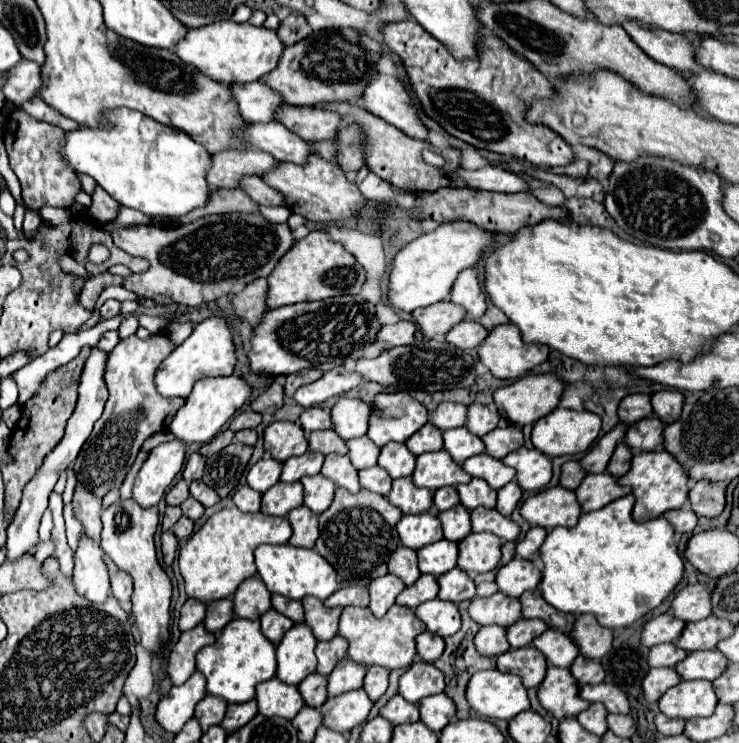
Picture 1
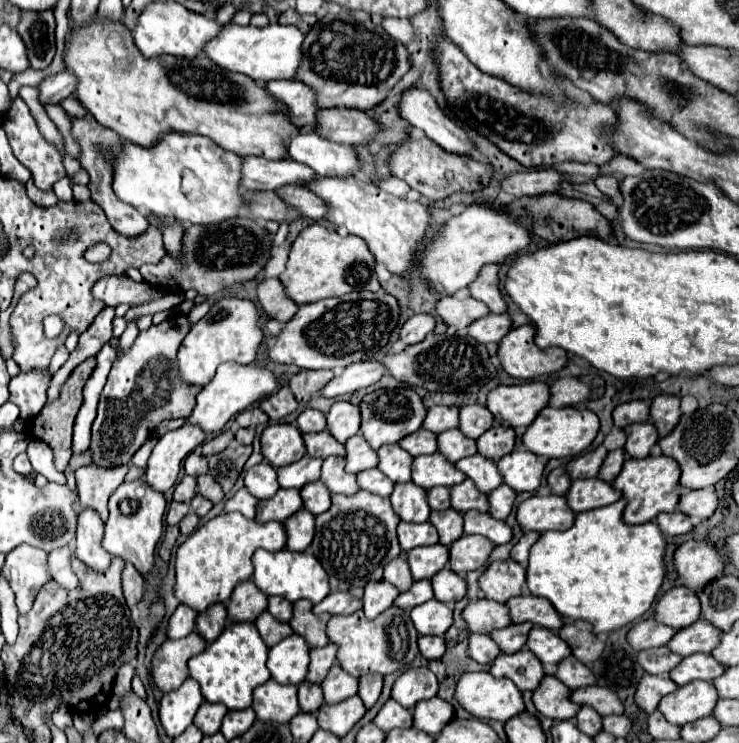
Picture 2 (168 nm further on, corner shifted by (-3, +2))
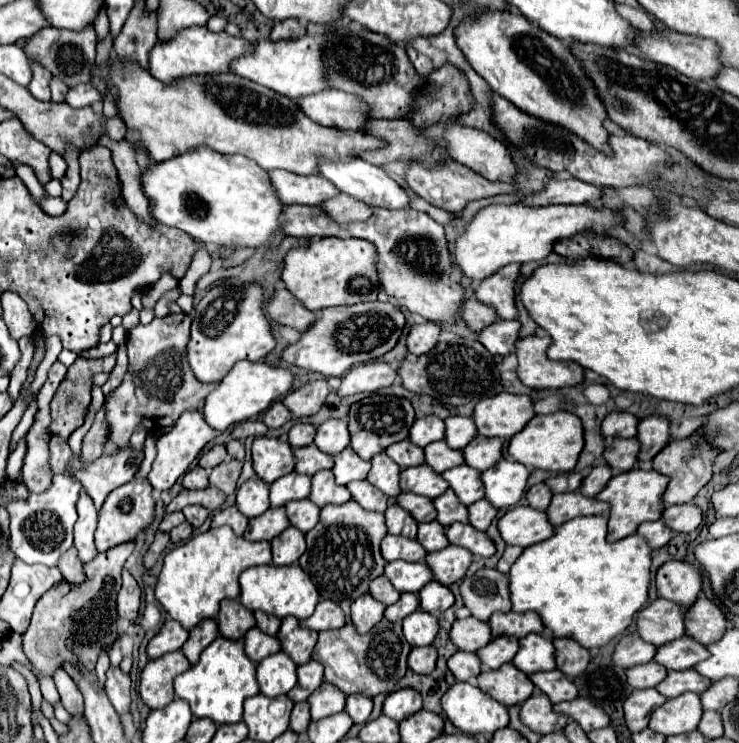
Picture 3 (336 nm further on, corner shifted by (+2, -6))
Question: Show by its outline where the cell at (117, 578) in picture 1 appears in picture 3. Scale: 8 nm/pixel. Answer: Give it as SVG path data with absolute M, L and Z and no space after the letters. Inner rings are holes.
M122 570L122 590L118 592L118 616L126 620L134 620L140 610L142 590L134 576L128 570Z

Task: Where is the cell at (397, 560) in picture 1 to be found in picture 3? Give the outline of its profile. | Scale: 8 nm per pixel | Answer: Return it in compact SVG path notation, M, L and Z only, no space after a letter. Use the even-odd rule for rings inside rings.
M382 574L380 578L376 578L376 580L372 580L370 582L370 594L376 598L376 600L380 600L380 602L384 602L384 604L394 604L394 602L398 602L398 598L400 598L400 592L392 586L392 582Z

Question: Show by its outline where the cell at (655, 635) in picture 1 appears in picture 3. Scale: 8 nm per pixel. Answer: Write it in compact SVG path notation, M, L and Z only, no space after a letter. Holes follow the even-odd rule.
M626 634L618 644L616 644L616 650L614 650L614 664L616 666L622 666L622 668L630 668L630 666L636 666L636 664L644 664L644 662L650 662L656 654L656 646L650 644L650 642L644 642L640 638L640 634Z

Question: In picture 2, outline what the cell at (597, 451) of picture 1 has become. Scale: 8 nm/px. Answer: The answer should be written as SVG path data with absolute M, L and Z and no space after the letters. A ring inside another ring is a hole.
M599 446L599 448L593 450L591 454L585 452L585 454L577 456L577 458L573 458L573 460L565 466L565 470L571 474L571 480L577 480L577 478L595 478L597 472L599 472L599 466L601 466L603 460L605 460L605 456L607 456L605 446Z

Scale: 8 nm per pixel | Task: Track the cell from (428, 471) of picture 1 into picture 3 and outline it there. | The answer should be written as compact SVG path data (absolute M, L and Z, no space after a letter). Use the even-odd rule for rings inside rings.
M426 464L402 470L400 486L402 486L402 492L420 494L420 496L426 496L432 500L448 490L448 482Z

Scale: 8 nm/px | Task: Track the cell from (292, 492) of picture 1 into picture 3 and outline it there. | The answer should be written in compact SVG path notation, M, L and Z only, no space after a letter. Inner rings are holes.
M284 506L268 508L264 514L250 520L250 530L246 530L244 538L268 540L270 542L274 536L282 534L288 526L290 526L290 522L288 522Z

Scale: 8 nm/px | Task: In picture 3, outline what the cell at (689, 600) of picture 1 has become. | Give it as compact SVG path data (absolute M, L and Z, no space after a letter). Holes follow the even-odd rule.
M658 598L638 614L638 632L640 636L654 644L662 646L680 636L684 636L684 618L688 614L686 606L680 606L672 600Z

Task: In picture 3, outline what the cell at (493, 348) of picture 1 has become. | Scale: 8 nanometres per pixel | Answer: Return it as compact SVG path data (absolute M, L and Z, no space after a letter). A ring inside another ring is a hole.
M526 336L516 342L516 372L522 384L534 390L580 384L584 380L584 370L574 362L550 360L546 356L546 348L550 346L550 342L550 336Z

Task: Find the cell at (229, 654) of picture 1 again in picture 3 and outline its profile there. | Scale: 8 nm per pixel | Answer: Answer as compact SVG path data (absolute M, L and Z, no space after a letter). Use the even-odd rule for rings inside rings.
M218 636L200 656L200 662L182 672L174 680L174 692L184 698L196 718L210 718L216 724L234 724L242 720L242 704L246 698L260 692L256 680L256 664L246 658L242 640Z

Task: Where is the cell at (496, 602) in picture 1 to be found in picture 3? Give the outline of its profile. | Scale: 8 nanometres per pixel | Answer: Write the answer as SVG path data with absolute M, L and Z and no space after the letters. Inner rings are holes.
M470 616L470 618L454 622L454 626L450 630L450 638L460 650L476 652L492 640L492 632L490 632L488 622L482 622L478 618Z

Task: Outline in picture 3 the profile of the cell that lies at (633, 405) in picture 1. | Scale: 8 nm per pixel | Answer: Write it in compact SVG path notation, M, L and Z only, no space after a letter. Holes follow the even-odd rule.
M614 410L602 422L602 436L620 436L632 438L638 432L638 418L630 412Z

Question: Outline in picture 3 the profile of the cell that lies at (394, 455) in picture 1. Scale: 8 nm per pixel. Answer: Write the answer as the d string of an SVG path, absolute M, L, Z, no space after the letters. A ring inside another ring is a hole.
M376 454L372 460L372 470L368 474L368 482L380 488L386 496L396 498L400 490L400 466L388 454Z

